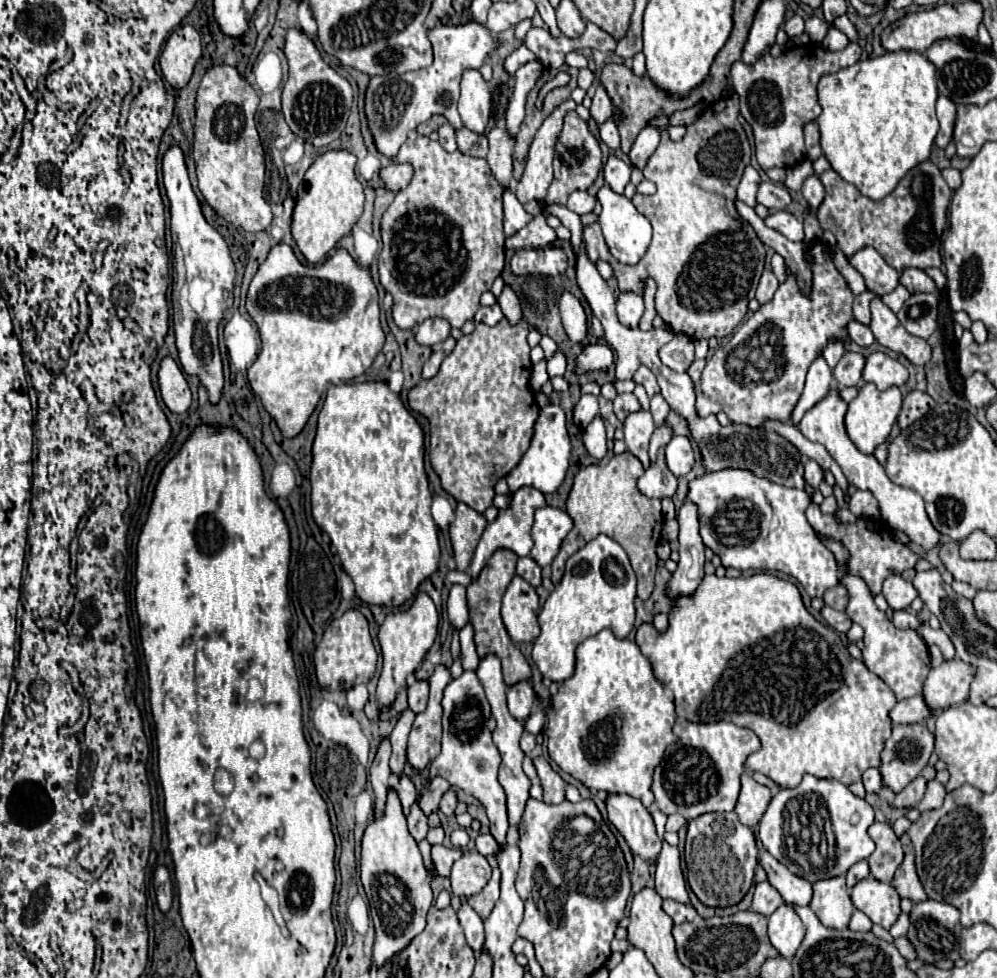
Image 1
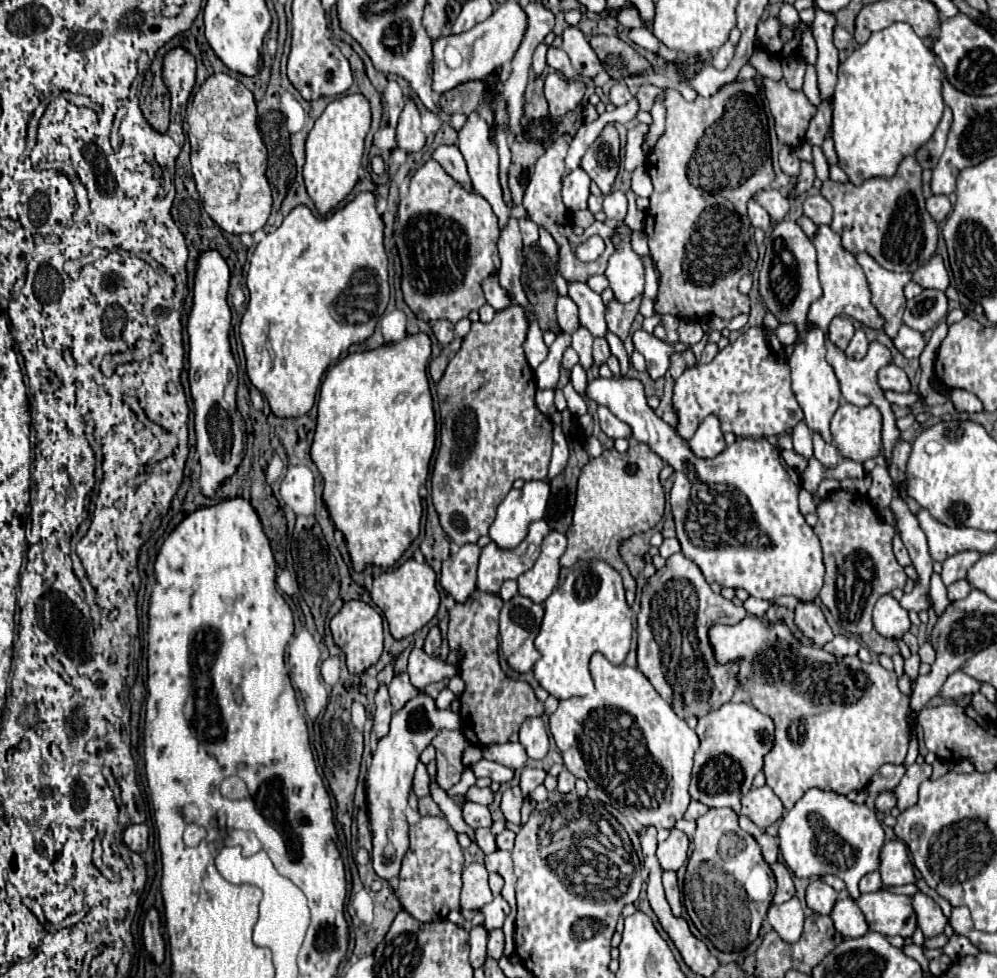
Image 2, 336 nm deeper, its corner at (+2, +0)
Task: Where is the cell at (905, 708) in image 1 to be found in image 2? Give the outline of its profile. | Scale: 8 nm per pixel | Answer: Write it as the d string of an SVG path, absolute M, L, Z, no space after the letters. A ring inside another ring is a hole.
M958 669L956 673L952 673L952 675L944 681L944 685L942 685L942 689L940 689L940 697L950 699L950 701L958 701L958 699L964 697L964 695L978 693L978 689L980 689L980 683L978 683L976 679L972 679L970 675L966 675L964 671Z

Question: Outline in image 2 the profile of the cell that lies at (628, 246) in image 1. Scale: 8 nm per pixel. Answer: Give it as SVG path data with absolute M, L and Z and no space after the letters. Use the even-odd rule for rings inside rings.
M624 223L614 227L612 245L614 253L608 259L606 277L610 281L610 289L614 297L622 303L632 301L636 295L644 291L644 261L630 245L630 227Z

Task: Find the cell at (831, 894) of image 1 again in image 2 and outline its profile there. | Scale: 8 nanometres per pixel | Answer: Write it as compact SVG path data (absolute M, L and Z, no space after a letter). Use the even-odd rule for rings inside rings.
M840 897L834 903L834 909L830 913L836 931L842 937L862 937L868 931L868 923L864 919L864 913L858 909L858 905L850 897Z

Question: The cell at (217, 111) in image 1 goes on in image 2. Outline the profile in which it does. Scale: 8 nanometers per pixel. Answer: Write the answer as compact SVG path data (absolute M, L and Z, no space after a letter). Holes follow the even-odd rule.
M226 73L210 75L194 95L192 109L188 111L188 141L190 141L190 159L192 159L192 175L196 181L196 189L202 201L204 211L210 219L228 233L254 233L264 227L270 207L272 195L266 179L268 167L268 151L258 133L258 115L254 95L234 77Z

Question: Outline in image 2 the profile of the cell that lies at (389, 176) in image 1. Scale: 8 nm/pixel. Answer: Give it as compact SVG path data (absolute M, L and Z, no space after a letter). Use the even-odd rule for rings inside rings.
M406 99L406 107L398 119L396 143L406 153L416 153L426 145L426 137L420 131L420 113L418 113L414 101L410 101L410 99Z

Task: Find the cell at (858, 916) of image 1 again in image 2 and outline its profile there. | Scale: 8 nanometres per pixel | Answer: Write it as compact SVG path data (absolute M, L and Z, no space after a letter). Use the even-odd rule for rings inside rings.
M812 787L804 793L802 799L796 801L790 811L784 813L778 827L778 837L780 853L796 877L820 879L824 875L836 875L846 883L850 897L858 899L858 881L866 873L878 869L884 829L870 807L852 803L836 791L822 791Z

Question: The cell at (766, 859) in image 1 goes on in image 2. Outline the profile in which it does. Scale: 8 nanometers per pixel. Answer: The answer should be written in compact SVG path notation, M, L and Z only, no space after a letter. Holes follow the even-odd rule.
M820 879L812 881L808 885L808 889L806 889L806 903L808 903L808 907L814 913L828 915L832 911L834 899L838 899L838 893L830 885L826 885L824 881L820 881Z

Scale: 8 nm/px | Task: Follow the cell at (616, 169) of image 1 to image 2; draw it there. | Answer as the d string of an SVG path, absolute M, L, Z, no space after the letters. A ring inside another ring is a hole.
M612 191L604 197L604 213L608 219L622 221L626 217L626 209L628 209L628 201L622 191Z

